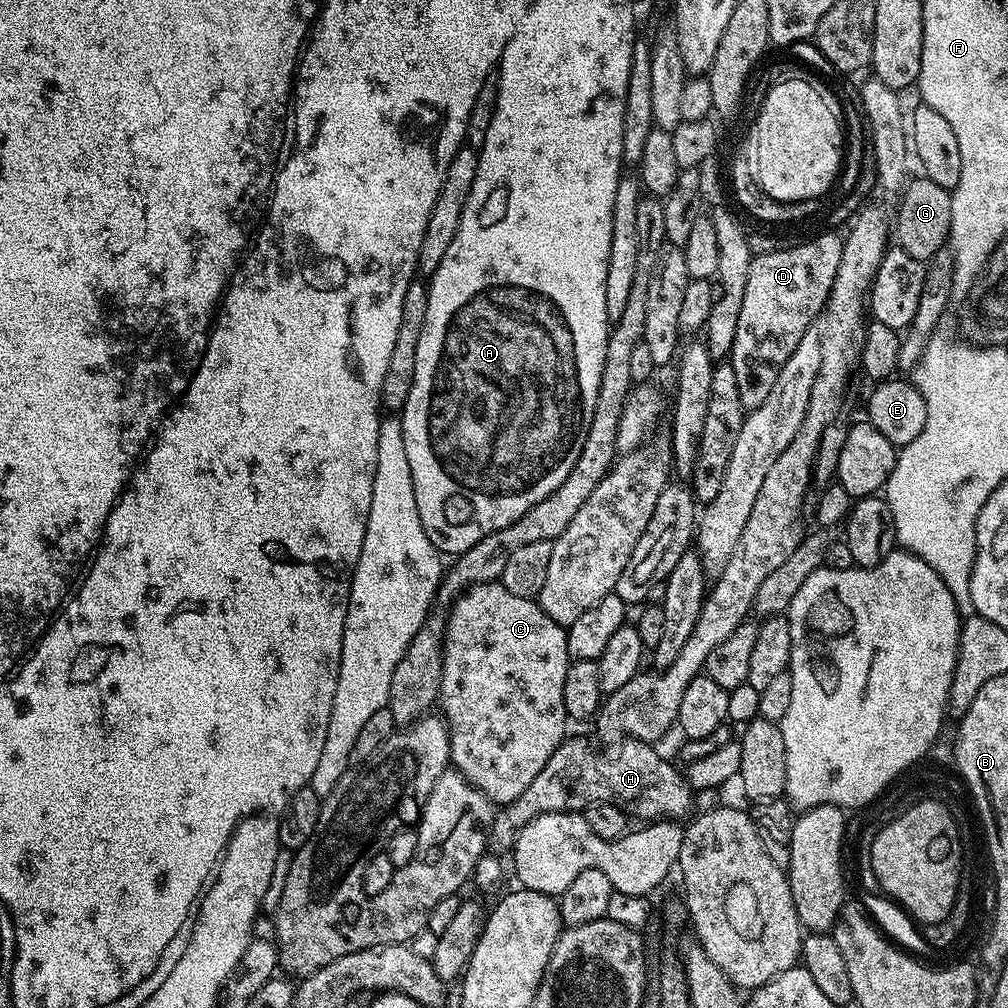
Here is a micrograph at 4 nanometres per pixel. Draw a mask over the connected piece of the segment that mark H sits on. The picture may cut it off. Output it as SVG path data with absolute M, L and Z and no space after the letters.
M565 738L524 793L493 815L488 848L496 854L511 853L519 832L532 819L551 812L579 813L593 800L609 800L629 817L636 819L637 816L640 822L679 821L680 816L693 811L694 791L680 768L676 769L666 757L659 756L649 741L628 738L621 744L624 745L620 752L608 757L599 756L584 740Z

